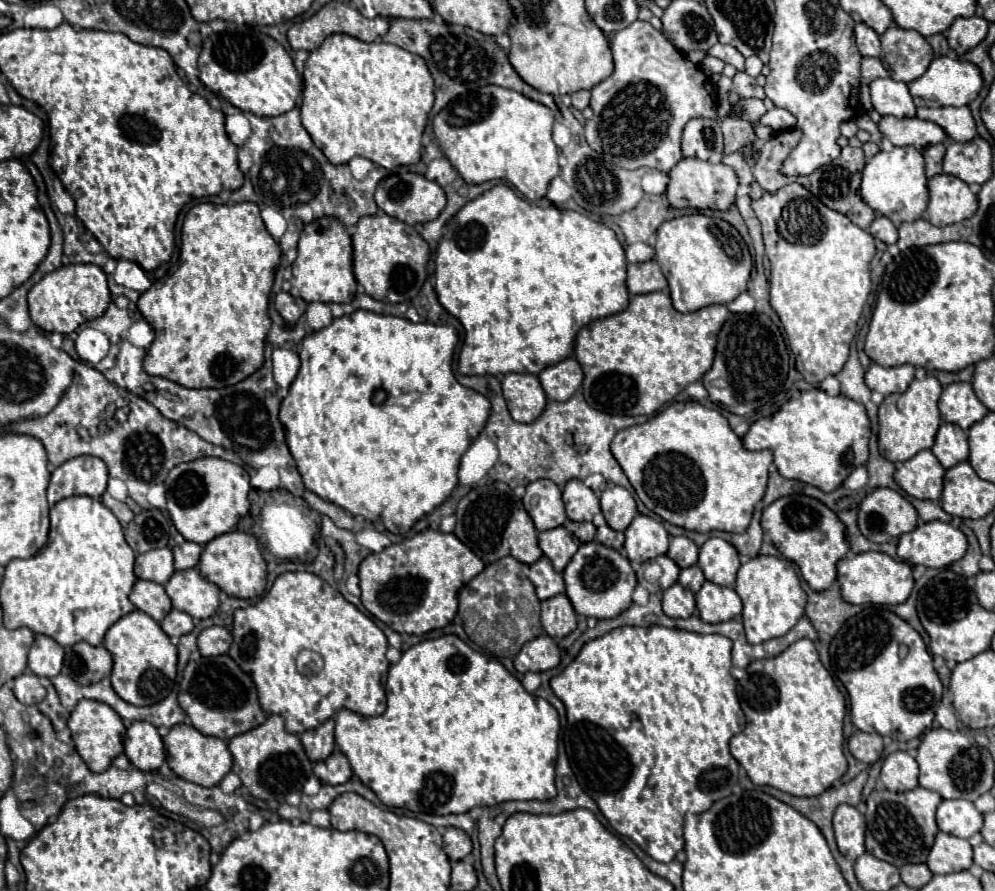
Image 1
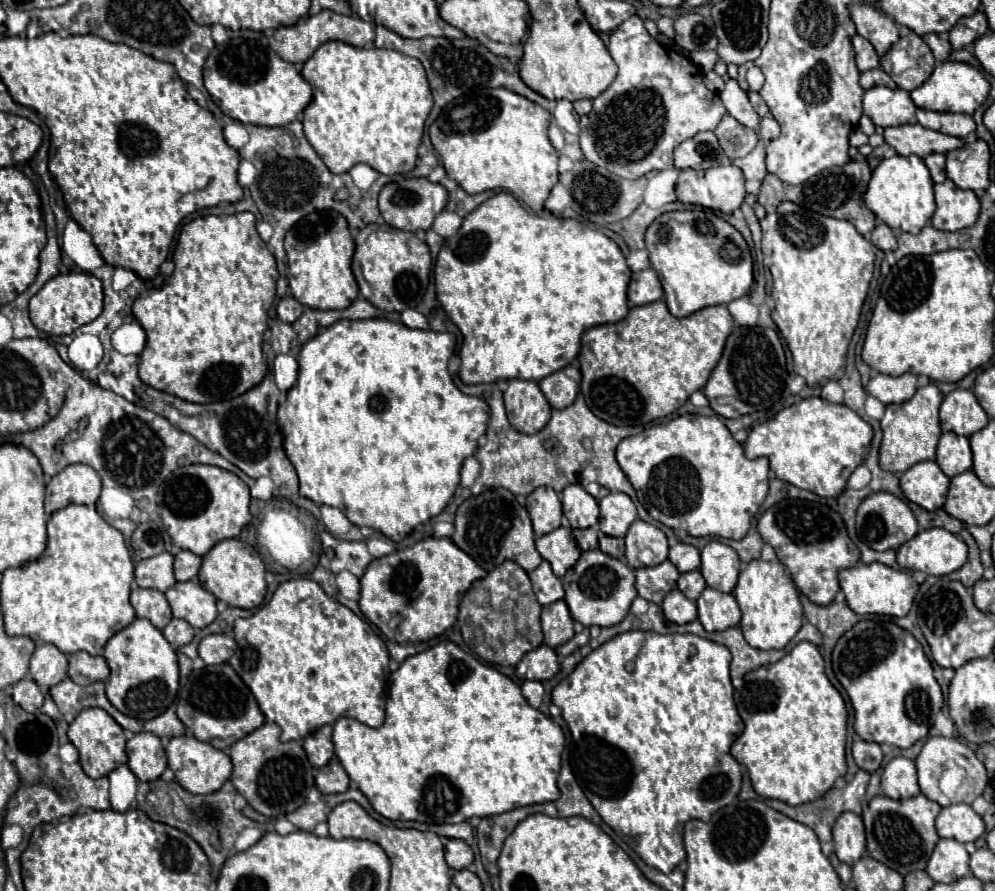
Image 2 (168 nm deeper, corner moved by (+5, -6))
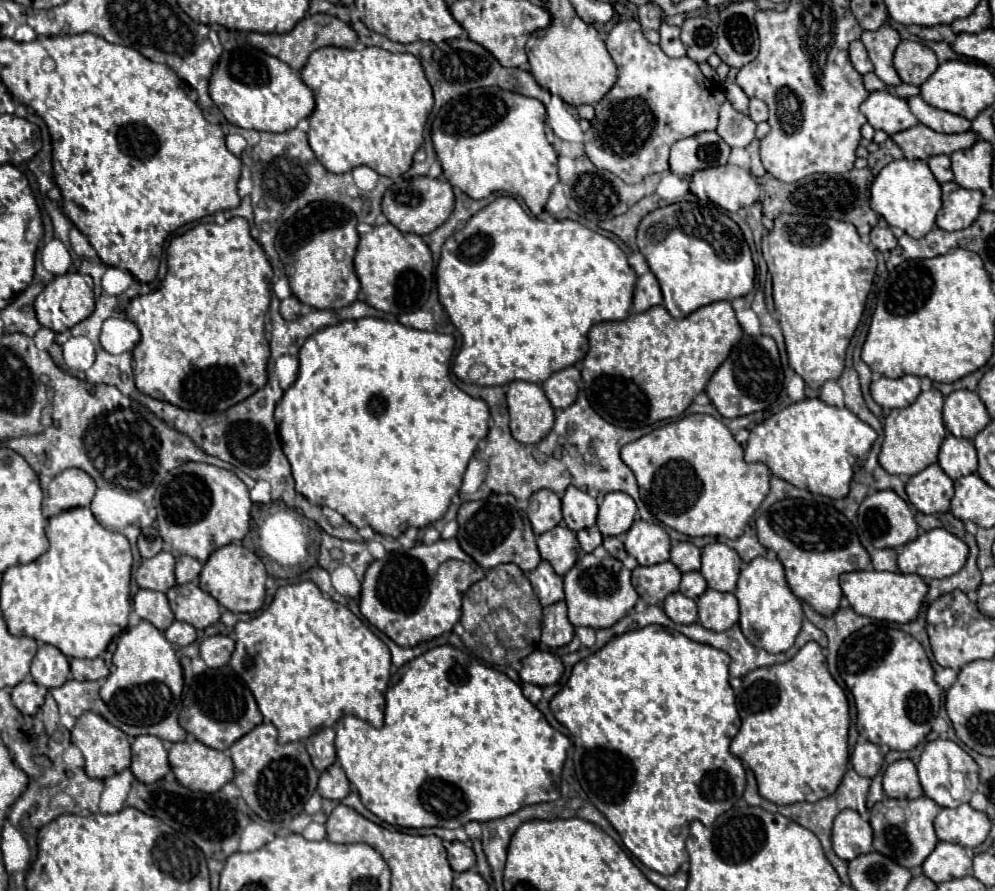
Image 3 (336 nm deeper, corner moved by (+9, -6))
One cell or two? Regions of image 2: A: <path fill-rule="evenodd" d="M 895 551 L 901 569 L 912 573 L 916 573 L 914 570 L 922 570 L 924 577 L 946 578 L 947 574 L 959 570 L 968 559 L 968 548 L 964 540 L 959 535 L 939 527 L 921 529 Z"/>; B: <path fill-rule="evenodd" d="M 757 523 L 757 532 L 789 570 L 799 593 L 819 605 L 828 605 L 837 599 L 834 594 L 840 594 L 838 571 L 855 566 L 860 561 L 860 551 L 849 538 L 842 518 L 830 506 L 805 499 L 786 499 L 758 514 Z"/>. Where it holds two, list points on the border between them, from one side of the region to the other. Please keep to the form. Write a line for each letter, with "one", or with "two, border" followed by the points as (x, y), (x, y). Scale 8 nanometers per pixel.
A: one
B: one

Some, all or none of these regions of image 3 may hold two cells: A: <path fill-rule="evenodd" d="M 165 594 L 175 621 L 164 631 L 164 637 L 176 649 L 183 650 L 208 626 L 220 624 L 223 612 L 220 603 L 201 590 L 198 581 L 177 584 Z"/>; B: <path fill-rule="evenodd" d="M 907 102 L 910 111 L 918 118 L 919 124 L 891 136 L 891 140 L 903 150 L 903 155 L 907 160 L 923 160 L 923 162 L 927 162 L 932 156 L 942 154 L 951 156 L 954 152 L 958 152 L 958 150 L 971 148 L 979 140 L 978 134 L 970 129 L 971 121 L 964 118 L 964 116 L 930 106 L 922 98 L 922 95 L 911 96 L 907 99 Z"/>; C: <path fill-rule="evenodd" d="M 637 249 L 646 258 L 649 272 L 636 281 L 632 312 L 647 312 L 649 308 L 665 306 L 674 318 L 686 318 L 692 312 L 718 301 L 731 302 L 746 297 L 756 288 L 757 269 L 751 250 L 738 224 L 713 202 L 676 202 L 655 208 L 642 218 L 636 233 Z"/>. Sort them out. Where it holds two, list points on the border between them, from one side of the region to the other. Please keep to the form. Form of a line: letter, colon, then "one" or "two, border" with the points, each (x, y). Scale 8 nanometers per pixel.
A: two, border (175, 620), (186, 621), (198, 633)
B: two, border (919, 123), (921, 122), (935, 131), (946, 133), (970, 129)
C: two, border (649, 271), (657, 280), (663, 304)

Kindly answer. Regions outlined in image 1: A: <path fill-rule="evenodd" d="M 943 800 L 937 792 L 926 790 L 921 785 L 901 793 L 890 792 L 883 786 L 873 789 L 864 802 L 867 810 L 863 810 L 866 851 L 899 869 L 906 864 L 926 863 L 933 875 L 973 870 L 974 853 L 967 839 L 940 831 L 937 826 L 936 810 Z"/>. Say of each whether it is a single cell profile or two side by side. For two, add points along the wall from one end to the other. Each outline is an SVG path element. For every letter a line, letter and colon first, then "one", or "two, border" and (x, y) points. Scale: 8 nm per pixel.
A: two, border (939, 830), (930, 847), (926, 862)

